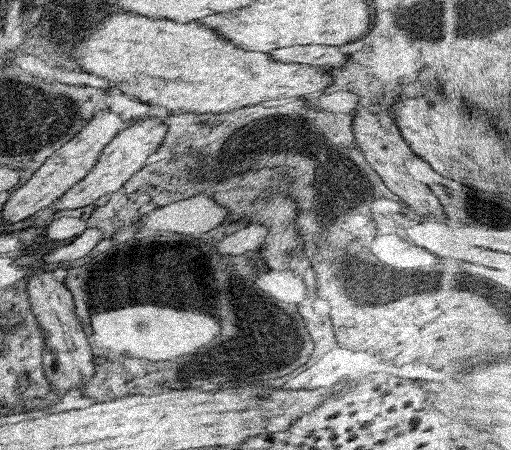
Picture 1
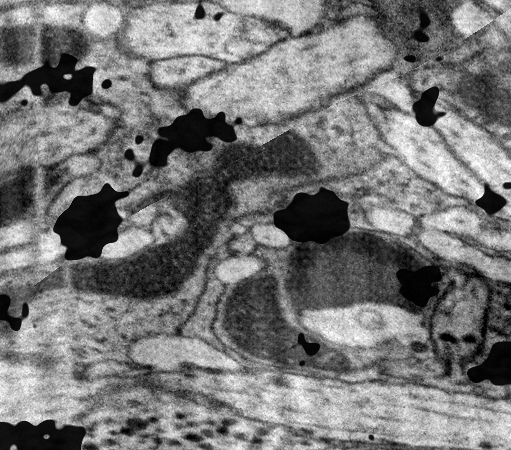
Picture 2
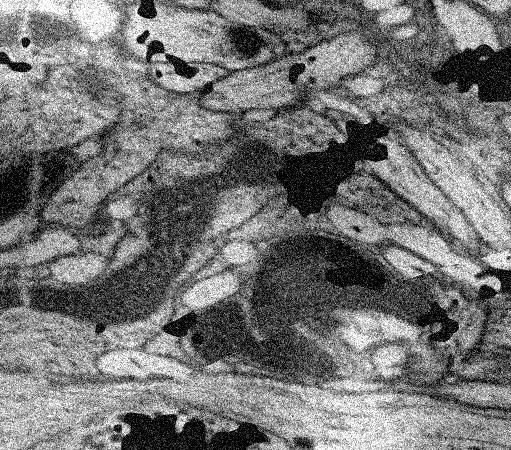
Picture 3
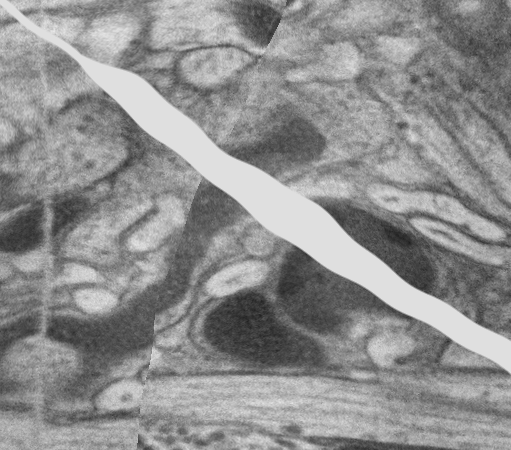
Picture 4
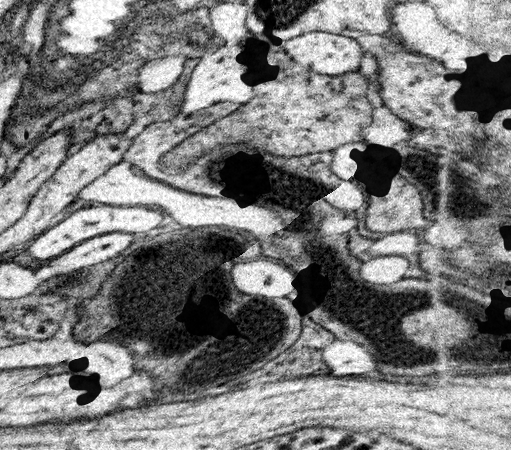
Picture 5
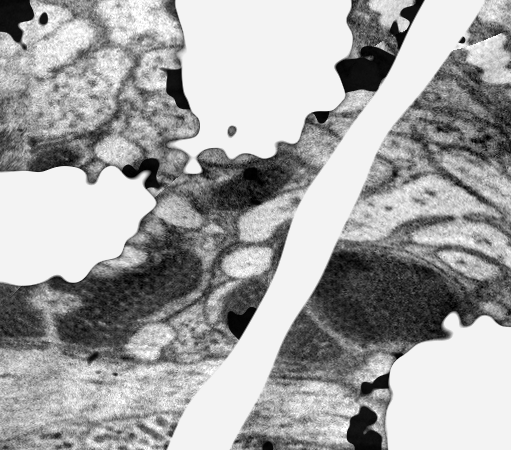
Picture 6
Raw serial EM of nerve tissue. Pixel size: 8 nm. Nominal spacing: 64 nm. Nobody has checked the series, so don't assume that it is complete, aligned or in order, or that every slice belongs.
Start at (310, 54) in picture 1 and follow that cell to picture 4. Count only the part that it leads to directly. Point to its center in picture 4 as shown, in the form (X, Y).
(220, 68)

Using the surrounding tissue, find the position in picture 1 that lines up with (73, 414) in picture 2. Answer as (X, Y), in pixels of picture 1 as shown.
(442, 413)

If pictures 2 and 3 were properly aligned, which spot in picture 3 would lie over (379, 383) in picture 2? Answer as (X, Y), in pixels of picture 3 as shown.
(372, 394)

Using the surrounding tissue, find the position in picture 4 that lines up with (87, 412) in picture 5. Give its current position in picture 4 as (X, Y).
(399, 393)

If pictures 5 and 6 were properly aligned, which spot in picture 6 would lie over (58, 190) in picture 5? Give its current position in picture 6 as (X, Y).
(503, 195)

